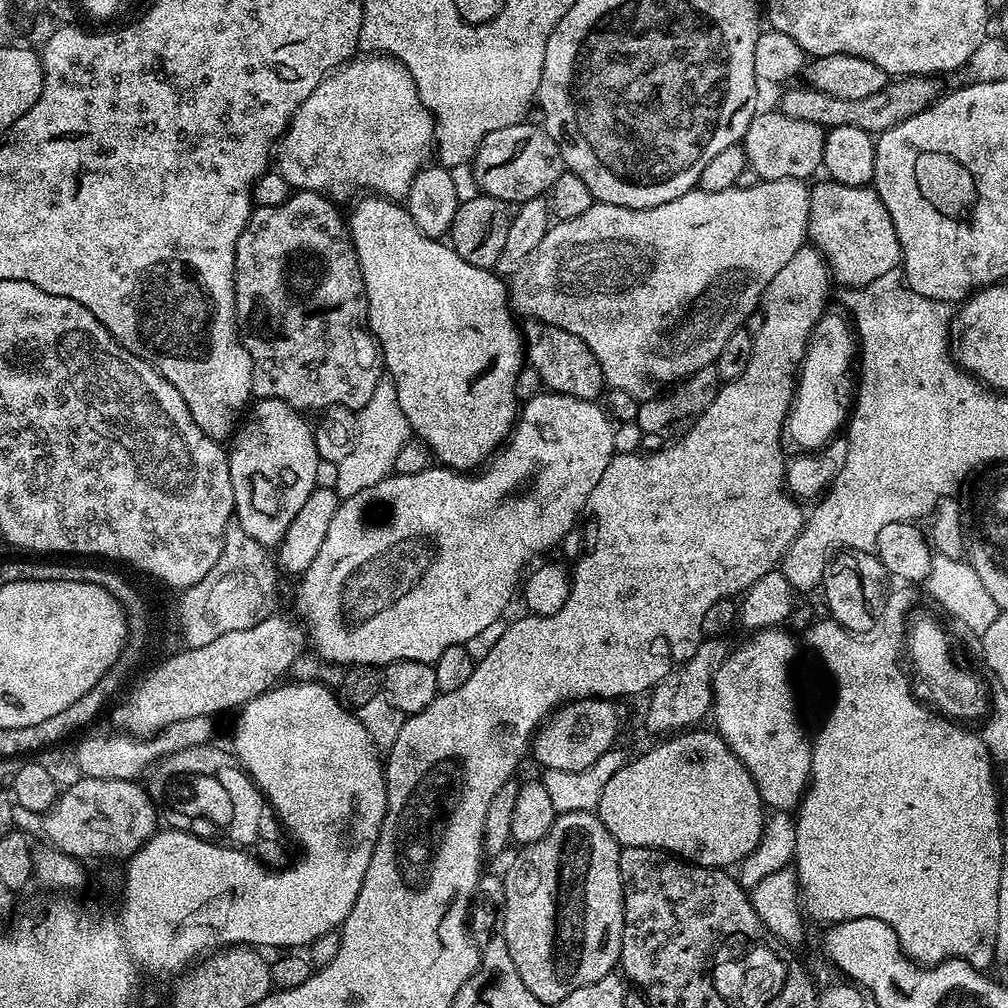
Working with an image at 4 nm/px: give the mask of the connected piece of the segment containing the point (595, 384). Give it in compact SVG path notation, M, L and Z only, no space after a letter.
M528 322L523 325L522 339L526 345L526 360L542 378L544 388L554 392L565 392L579 400L595 401L605 387L600 363L594 358L590 346L574 334L553 324Z

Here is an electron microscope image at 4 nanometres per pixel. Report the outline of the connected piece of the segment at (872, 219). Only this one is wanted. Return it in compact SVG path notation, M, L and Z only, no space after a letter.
M825 179L825 184L813 187L810 192L808 205L808 236L811 243L817 248L827 262L831 275L840 286L848 288L861 288L878 278L882 274L890 274L901 267L902 257L898 234L894 230L894 222L880 201L880 196L871 187L855 188L845 184L837 184L835 180Z

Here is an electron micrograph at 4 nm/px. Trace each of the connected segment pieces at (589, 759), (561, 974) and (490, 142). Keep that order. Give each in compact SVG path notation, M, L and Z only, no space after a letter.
M585 698L569 702L556 709L533 736L531 759L536 759L544 770L581 772L601 763L604 755L613 751L616 735L624 724L624 716L608 698Z
M595 811L562 812L556 821L538 838L538 842L523 845L520 853L512 860L512 865L502 872L504 882L504 926L502 935L506 938L506 946L510 950L510 958L522 978L526 982L526 990L534 994L546 1006L554 1006L566 998L566 994L574 994L582 986L590 986L590 982L598 982L598 978L609 975L620 963L620 943L622 942L622 926L624 925L624 878L620 875L620 849L614 837L608 833L606 826L600 821Z
M521 122L502 130L494 130L494 134L486 134L478 146L470 167L483 195L519 206L526 200L533 200L535 196L544 196L548 188L554 186L558 174L566 171L554 138L550 138L550 134L539 123L528 123Z

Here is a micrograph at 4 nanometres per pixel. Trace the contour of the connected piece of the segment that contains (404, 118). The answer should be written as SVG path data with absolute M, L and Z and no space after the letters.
M368 54L363 57L365 60L353 58L346 64L341 64L331 74L324 77L320 84L302 102L302 106L288 122L288 127L283 136L280 137L274 148L274 168L280 172L282 178L294 190L305 192L318 192L321 194L333 194L332 192L348 192L351 188L365 188L363 191L368 194L375 194L381 198L404 198L410 190L410 182L420 173L421 168L429 163L434 152L434 121L428 107L424 105L420 97L420 91L416 88L414 78L406 70L406 66L399 64L397 60L390 56L379 54Z

